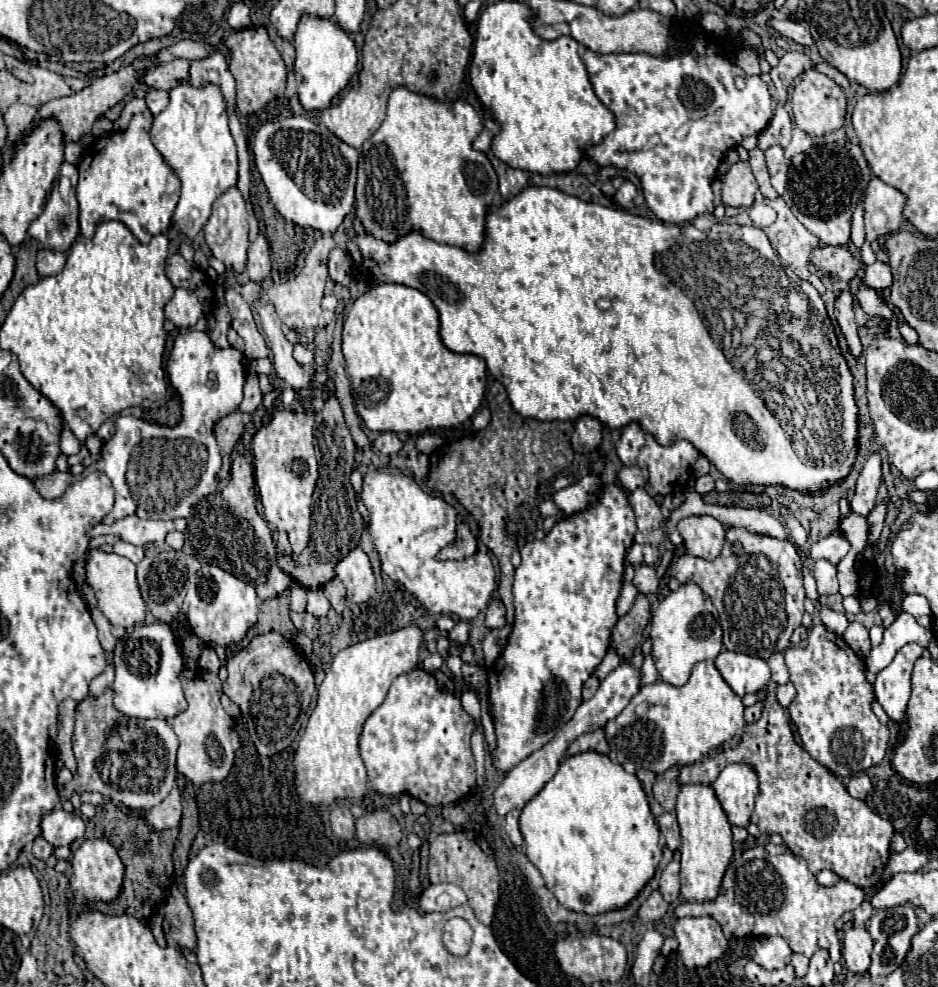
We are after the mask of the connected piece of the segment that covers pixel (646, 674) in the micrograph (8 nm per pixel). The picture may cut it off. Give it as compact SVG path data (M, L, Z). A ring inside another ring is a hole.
M647 655L645 661L643 661L643 667L641 667L641 685L651 685L659 679L657 671L655 671L655 663L653 663L653 657Z

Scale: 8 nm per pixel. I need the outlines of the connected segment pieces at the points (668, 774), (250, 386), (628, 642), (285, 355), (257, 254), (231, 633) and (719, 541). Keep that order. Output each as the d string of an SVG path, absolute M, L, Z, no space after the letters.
M673 767L671 771L665 771L663 775L657 777L655 785L653 785L653 795L657 799L657 803L665 809L665 811L673 811L675 809L675 799L679 793L679 783L677 783L677 767Z
M249 371L247 381L245 381L245 397L239 405L241 413L253 413L257 409L257 405L263 401L263 393L259 389L259 379L255 371Z
M637 593L633 607L627 615L619 617L617 625L611 631L611 647L617 651L619 657L631 657L633 649L639 645L643 637L643 629L651 619L649 601L643 593Z
M265 305L257 309L261 315L261 323L263 323L263 331L271 343L271 351L273 351L273 367L277 371L277 375L289 383L295 391L301 391L305 387L309 387L313 375L307 373L295 359L293 359L293 345L285 339L283 331L281 331L281 323L279 317L275 315L273 305Z
M263 235L257 237L257 241L249 247L249 263L247 263L247 275L253 283L265 283L271 277L271 255L269 255L269 243Z
M205 565L197 575L201 575L195 585L189 587L183 601L183 613L193 629L193 633L207 647L227 647L229 643L239 643L247 631L257 623L257 593L255 587L243 579L233 577L231 573L219 569L217 565Z
M685 517L677 525L683 545L689 555L701 557L701 559L715 559L719 557L723 549L723 539L725 539L725 527L709 517Z

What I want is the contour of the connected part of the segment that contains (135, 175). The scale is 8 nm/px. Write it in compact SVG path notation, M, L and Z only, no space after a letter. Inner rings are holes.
M149 111L135 115L127 131L97 139L91 145L95 151L85 155L77 165L79 183L75 187L75 197L81 209L79 225L85 239L91 239L97 225L109 219L125 223L141 243L147 243L149 237L166 233L170 228L173 211L179 200L180 181L175 181L173 170L150 139L152 121L153 115ZM161 217L165 217L165 223L161 223Z

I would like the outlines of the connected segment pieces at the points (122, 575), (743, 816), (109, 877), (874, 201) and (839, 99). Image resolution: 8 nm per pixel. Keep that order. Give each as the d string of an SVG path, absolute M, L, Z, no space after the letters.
M93 549L87 561L87 581L95 591L99 609L105 613L105 617L113 625L133 629L135 625L145 621L149 609L139 591L139 583L135 577L135 563L131 563L127 557L121 557L117 553L103 553L101 549Z
M727 765L713 783L713 789L729 823L749 827L755 797L759 793L755 771L747 765Z
M87 839L85 843L81 843L73 851L71 865L73 865L73 871L75 871L75 877L71 881L71 889L73 889L73 897L75 897L73 905L69 907L71 913L81 911L91 899L101 899L101 901L109 903L119 895L125 867L123 867L115 847L109 841L105 841L105 839Z
M873 177L867 187L865 199L867 241L873 241L875 237L885 237L889 233L897 233L905 221L905 203L907 197L899 189L883 183L879 177Z
M809 69L795 79L791 105L793 105L795 125L809 135L817 135L817 137L819 135L829 135L829 133L843 127L845 105L847 105L843 89L833 79L829 79L827 75L815 71L815 69Z

